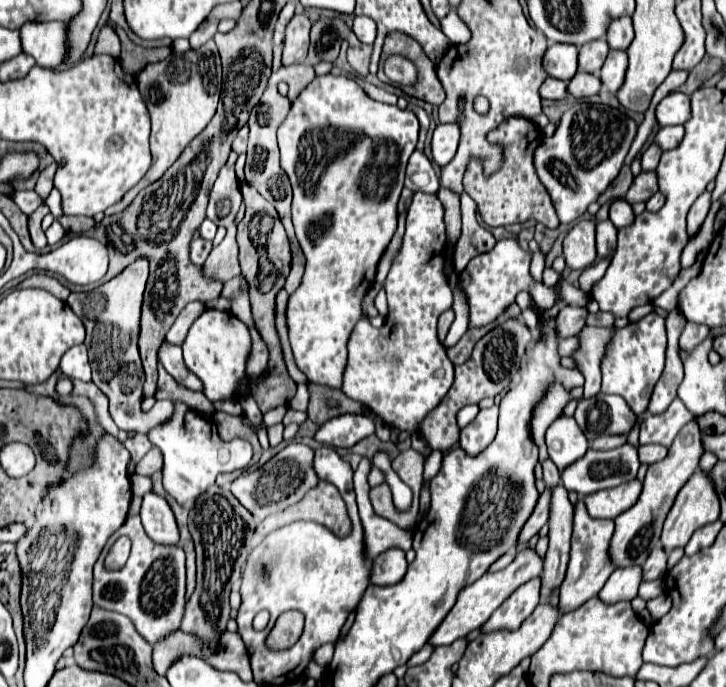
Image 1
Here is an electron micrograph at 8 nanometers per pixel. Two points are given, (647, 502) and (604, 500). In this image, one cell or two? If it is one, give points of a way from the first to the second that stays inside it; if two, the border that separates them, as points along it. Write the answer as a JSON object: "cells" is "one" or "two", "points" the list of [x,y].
{"cells":"two","points":[[615,520],[618,515],[621,515],[624,511],[630,509],[632,505],[636,504],[643,489],[643,483]]}

